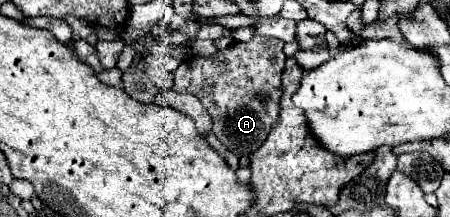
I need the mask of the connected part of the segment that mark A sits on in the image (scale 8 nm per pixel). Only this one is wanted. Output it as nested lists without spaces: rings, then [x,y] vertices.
[[[258,35],[250,43],[234,41],[222,49],[218,59],[214,59],[214,69],[210,69],[210,61],[206,67],[186,61],[174,73],[174,91],[196,95],[212,117],[212,133],[224,143],[228,151],[240,157],[252,155],[258,147],[262,147],[272,125],[280,117],[280,75],[286,61],[284,44],[279,39]]]

